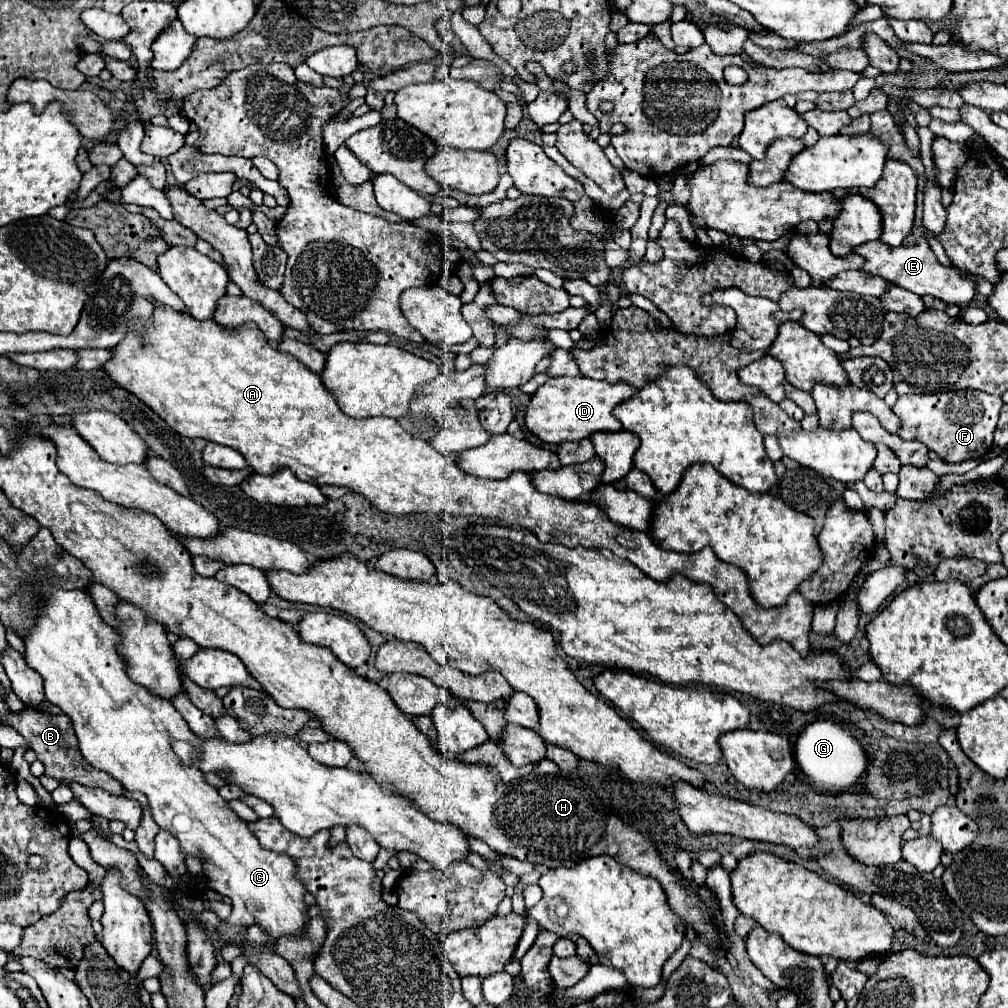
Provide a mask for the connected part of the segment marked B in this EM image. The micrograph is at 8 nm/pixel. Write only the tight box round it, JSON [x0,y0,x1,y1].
[8,708,124,796]

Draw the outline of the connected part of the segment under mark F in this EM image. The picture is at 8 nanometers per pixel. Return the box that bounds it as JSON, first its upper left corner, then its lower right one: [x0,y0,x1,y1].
[894,390,1002,462]

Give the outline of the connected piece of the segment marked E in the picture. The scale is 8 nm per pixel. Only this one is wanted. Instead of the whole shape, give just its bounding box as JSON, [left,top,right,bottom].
[854,232,976,306]

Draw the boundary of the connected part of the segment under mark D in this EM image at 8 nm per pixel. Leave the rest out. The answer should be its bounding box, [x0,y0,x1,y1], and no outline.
[526,376,638,444]

